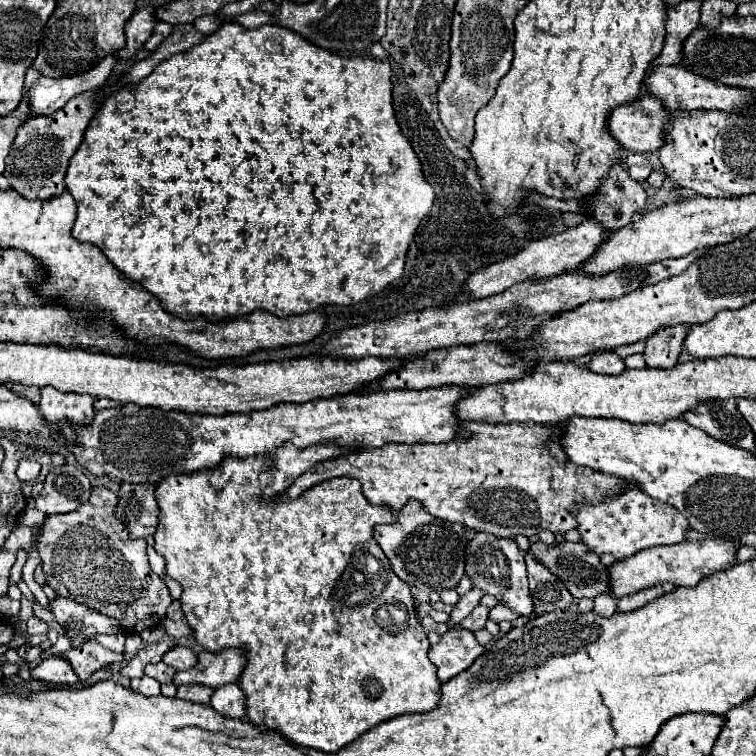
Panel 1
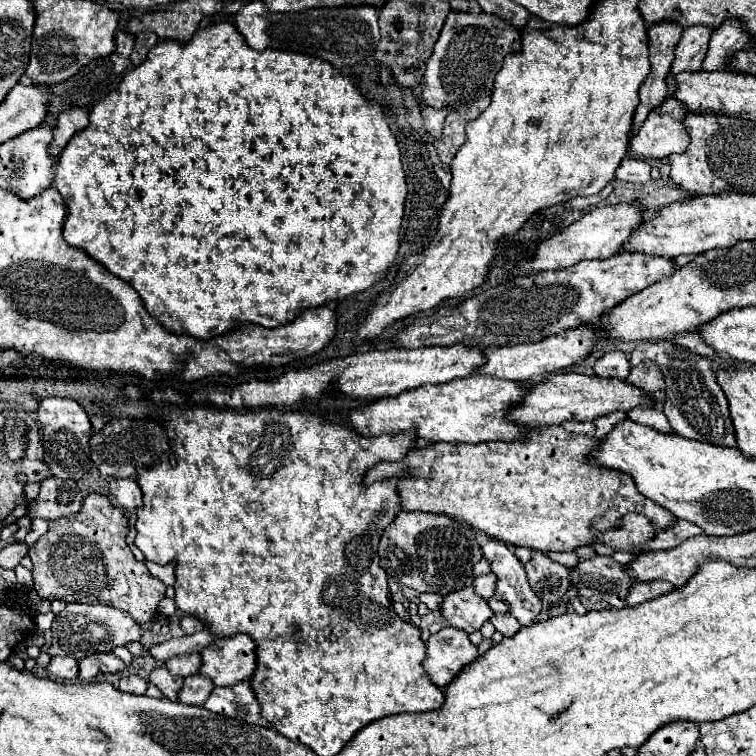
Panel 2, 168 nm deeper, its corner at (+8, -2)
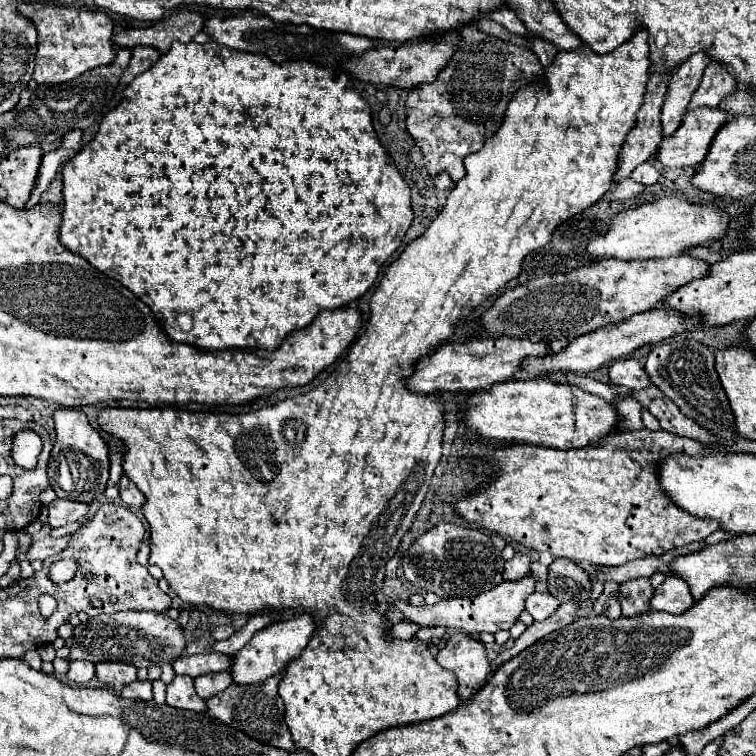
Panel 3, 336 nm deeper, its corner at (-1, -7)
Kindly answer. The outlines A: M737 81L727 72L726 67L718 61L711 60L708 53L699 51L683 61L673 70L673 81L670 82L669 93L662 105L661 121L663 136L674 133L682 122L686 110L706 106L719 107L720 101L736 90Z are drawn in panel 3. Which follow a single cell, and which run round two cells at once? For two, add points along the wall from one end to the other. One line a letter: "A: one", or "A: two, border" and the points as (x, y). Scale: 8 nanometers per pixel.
A: two, border (711, 60), (703, 70), (697, 87), (687, 104), (687, 109)

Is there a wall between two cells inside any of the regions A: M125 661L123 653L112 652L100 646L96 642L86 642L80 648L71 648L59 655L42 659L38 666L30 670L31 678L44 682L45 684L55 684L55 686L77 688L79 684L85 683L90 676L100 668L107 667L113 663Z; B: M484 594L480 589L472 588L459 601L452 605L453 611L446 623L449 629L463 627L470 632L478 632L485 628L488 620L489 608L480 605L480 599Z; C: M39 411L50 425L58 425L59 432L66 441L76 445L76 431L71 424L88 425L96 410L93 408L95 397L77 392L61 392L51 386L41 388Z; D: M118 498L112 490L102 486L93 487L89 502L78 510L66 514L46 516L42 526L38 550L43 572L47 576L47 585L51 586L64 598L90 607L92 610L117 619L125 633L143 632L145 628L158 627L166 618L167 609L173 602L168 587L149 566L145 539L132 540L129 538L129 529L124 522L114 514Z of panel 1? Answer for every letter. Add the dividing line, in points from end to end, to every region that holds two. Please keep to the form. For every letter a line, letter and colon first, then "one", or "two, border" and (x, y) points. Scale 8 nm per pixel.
A: two, border (57, 656), (60, 656), (68, 663), (81, 683)
B: two, border (479, 605), (459, 623), (460, 626)
C: one
D: one

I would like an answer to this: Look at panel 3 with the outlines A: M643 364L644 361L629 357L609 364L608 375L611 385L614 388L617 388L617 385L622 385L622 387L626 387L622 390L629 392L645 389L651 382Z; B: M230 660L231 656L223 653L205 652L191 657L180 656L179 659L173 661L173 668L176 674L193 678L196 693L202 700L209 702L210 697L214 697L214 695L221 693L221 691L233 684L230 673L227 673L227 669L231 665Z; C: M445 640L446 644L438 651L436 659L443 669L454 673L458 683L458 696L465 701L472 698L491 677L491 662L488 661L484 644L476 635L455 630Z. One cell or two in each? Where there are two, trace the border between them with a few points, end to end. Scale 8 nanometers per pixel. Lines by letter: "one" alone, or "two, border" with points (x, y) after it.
A: one
B: two, border (226, 671), (210, 672), (193, 678)
C: one

